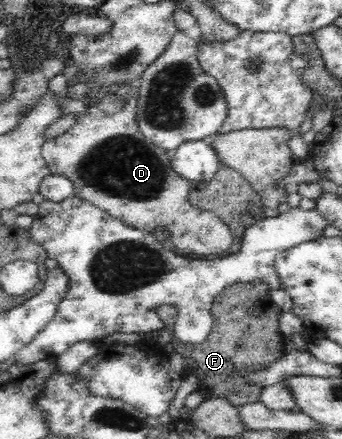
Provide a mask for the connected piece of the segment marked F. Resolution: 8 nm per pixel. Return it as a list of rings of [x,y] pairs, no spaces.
[[[263,281],[231,284],[219,293],[211,306],[213,324],[204,342],[184,344],[175,335],[171,338],[170,344],[175,352],[184,358],[186,373],[198,378],[200,385],[196,390],[204,399],[224,398],[238,407],[241,404],[257,404],[259,401],[266,386],[245,380],[245,374],[265,372],[286,354],[286,336],[279,329],[282,310],[271,299],[271,290],[271,285]]]

